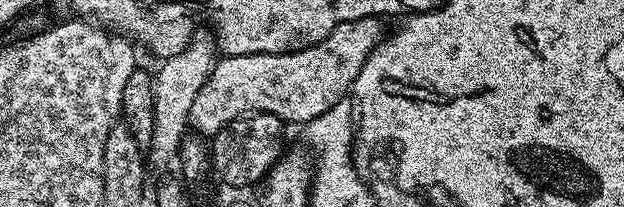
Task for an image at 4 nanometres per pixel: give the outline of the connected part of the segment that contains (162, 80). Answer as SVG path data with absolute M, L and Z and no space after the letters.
M194 39L183 51L166 57L160 62L161 71L156 72L153 88L155 131L147 150L147 161L150 166L165 165L172 157L174 160L180 154L181 142L187 136L185 125L187 129L190 124L191 103L195 103L195 95L199 95L203 83L207 83L219 60L218 50L208 40L206 41Z

